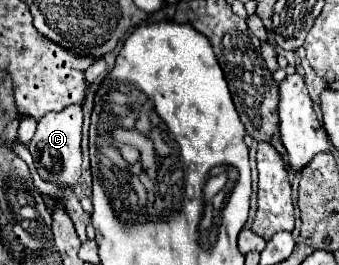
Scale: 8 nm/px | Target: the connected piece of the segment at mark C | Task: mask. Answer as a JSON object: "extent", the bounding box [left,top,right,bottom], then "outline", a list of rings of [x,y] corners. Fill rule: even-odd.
{"extent":[29,105,83,187],"outline":[[[69,105],[59,113],[49,113],[37,123],[37,131],[29,141],[29,151],[33,155],[37,173],[55,185],[73,187],[81,177],[81,125],[83,113],[81,105]]]}

